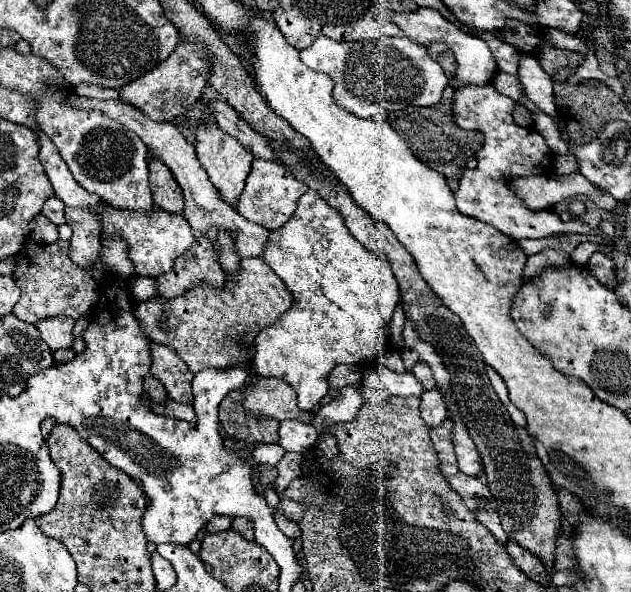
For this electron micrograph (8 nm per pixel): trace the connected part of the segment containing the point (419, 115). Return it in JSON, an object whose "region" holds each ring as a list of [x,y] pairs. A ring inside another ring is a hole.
{"region":[[[448,85],[438,105],[432,107],[408,107],[404,111],[392,111],[388,115],[388,123],[396,129],[396,133],[406,141],[412,153],[430,169],[444,173],[452,191],[458,189],[458,181],[466,171],[468,157],[474,157],[476,151],[484,143],[484,135],[480,131],[464,131],[454,121],[454,87]]]}

